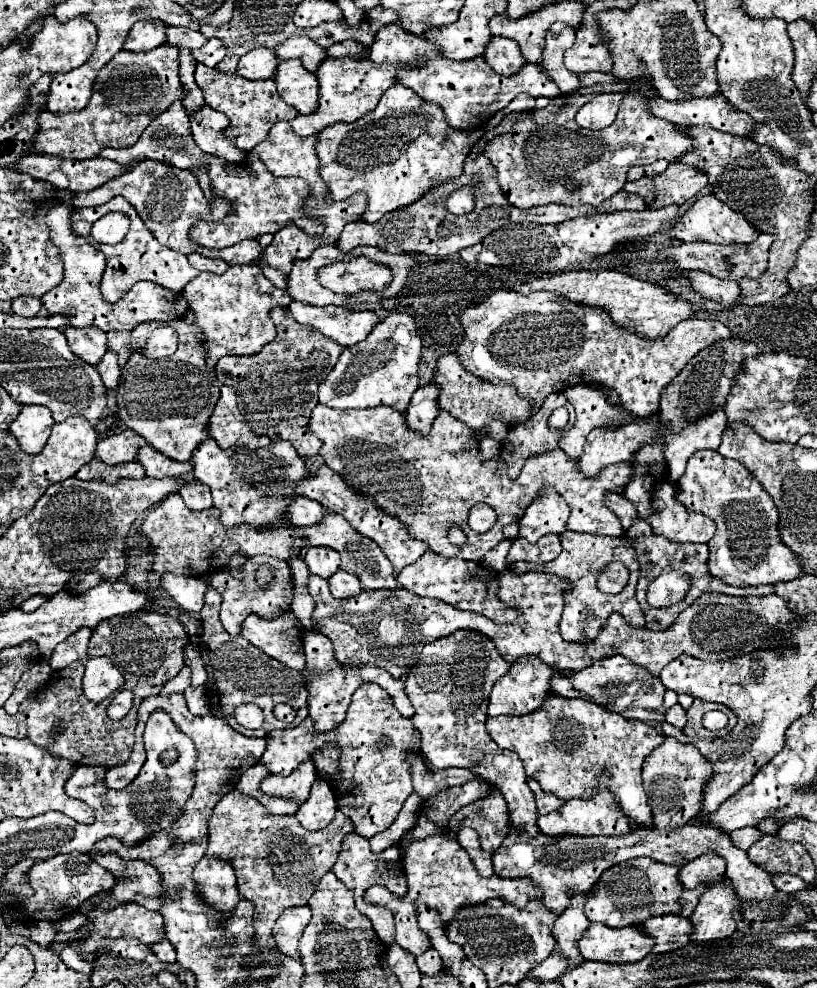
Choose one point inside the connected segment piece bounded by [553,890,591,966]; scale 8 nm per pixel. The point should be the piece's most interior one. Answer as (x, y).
(572, 923)

